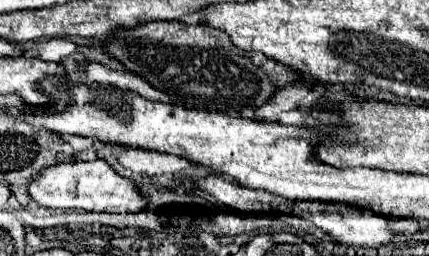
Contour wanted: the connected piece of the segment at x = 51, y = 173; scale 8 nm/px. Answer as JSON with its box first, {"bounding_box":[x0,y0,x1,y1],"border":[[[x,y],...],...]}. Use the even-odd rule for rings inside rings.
{"bounding_box":[28,159,146,213],"border":[[[104,159],[94,161],[76,161],[76,163],[60,163],[42,169],[28,185],[30,197],[42,205],[52,209],[84,209],[84,211],[97,213],[136,213],[146,205],[144,195],[138,187],[120,177]]]}

